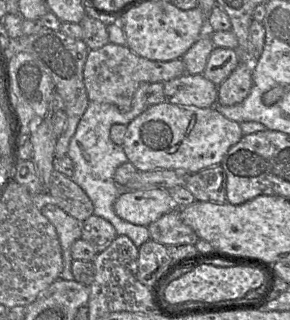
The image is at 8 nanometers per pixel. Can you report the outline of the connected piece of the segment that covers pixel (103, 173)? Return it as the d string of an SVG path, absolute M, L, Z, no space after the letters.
M142 83L134 93L130 110L122 112L117 106L108 103L90 101L84 112L76 132L70 140L67 156L74 165L72 179L88 195L94 206L94 215L109 221L118 235L129 237L132 242L140 246L151 239L148 227L139 226L121 219L114 211L114 203L122 189L114 181L115 170L128 162L122 146L116 145L110 139L110 128L114 124L128 125L146 109L146 92L150 83Z

